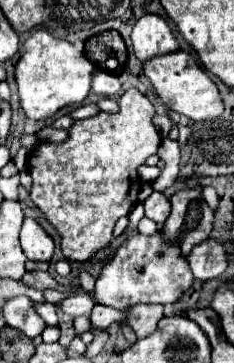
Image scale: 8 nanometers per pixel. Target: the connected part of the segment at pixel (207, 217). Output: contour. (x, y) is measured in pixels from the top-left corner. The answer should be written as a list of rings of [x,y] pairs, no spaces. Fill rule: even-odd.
[[[186,189],[176,193],[172,199],[172,211],[162,225],[162,237],[178,243],[182,257],[188,257],[194,245],[210,237],[214,211],[202,199],[200,189]],[[182,235],[182,239],[180,239]]]

